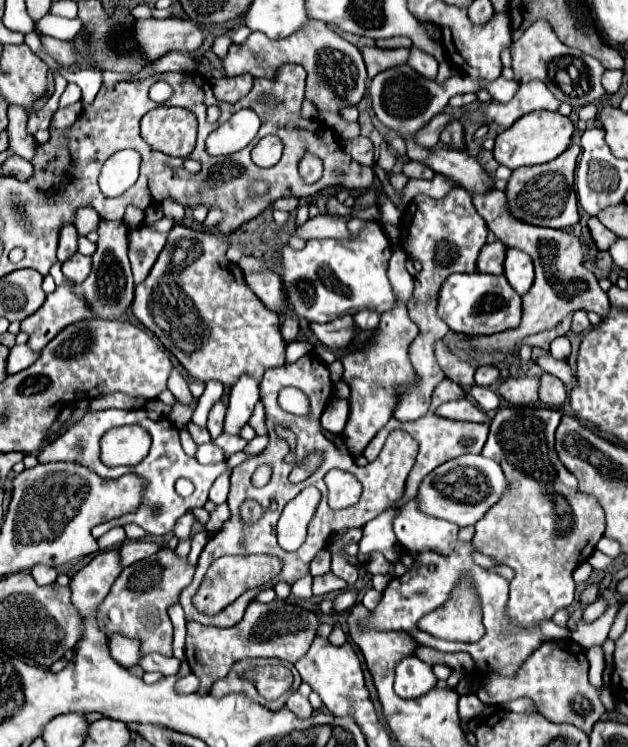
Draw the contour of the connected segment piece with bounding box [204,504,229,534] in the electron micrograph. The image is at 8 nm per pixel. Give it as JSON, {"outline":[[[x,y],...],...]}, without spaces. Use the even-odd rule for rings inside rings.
{"outline":[[[221,504],[221,506],[217,506],[216,509],[210,513],[209,520],[204,525],[204,528],[208,533],[214,534],[219,531],[227,518],[229,518],[229,508],[227,508],[227,504]]]}

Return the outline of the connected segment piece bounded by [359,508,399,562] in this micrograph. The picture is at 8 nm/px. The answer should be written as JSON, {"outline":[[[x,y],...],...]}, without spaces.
{"outline":[[[385,510],[379,514],[379,518],[367,522],[363,528],[363,540],[359,542],[361,554],[371,554],[373,550],[379,550],[387,560],[397,562],[399,554],[393,552],[393,518],[399,510]]]}

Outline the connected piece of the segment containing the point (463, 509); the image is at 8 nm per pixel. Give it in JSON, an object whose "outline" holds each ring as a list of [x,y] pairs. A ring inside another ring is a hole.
{"outline":[[[463,454],[437,466],[431,474],[423,478],[417,492],[417,506],[419,510],[423,510],[423,514],[449,520],[461,528],[473,526],[495,502],[499,502],[505,488],[507,480],[499,464],[483,458],[481,454]]]}

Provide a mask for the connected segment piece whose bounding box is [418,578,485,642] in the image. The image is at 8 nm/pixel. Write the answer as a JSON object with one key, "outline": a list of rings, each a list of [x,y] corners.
{"outline":[[[461,578],[455,586],[455,594],[451,594],[451,602],[445,602],[441,608],[422,617],[418,622],[418,628],[453,642],[481,640],[485,628],[481,624],[479,598],[475,598],[471,578]]]}

